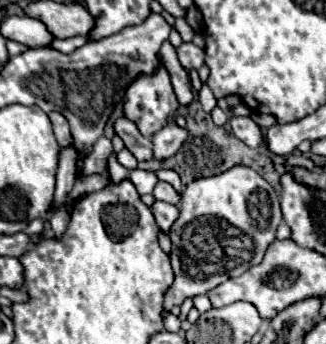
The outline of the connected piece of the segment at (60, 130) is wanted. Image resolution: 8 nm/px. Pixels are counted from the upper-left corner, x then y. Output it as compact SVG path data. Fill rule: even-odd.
M51 113L51 123L53 123L53 133L55 133L55 139L61 147L69 147L73 137L71 137L71 131L69 131L69 123L67 119L61 115L61 113Z

